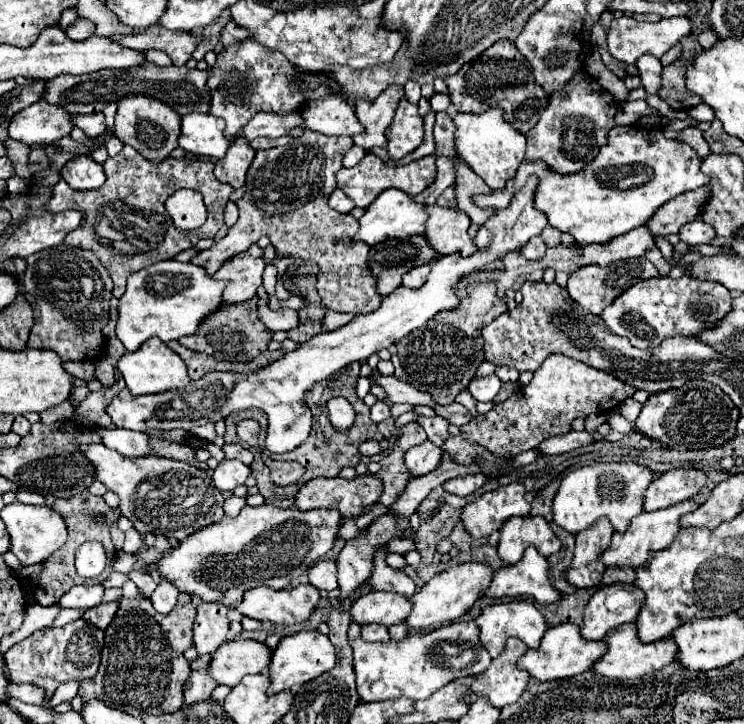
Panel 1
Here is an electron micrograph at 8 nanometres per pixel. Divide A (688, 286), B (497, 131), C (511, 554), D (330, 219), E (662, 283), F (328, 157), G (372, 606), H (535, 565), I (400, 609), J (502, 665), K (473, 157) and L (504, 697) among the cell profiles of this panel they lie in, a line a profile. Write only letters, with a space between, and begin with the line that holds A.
A E
B K
C
D F
G I
H
J L

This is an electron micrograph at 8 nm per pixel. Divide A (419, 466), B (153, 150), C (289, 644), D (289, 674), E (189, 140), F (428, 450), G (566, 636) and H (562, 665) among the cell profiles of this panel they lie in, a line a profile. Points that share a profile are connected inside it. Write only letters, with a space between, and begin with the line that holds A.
A F
B
C D
E
G H

